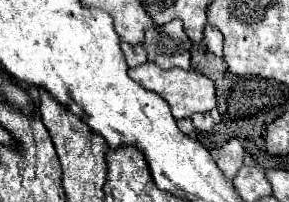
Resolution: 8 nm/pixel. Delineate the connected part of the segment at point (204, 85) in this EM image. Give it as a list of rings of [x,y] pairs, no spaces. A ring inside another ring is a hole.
[[[146,62],[142,66],[132,68],[130,78],[136,80],[140,86],[144,86],[146,90],[152,90],[156,94],[160,94],[172,108],[172,116],[178,118],[186,118],[192,116],[196,112],[210,112],[216,106],[216,96],[214,96],[214,82],[210,78],[206,78],[204,74],[198,74],[194,70],[182,70],[182,68],[172,68],[172,70],[162,70],[152,62]]]

